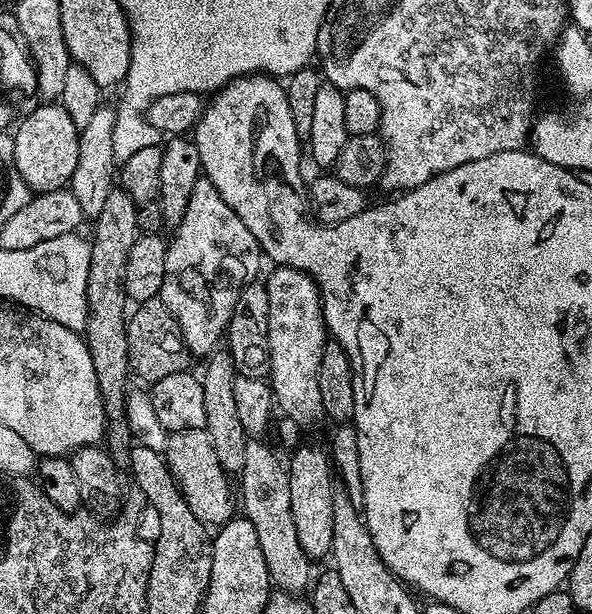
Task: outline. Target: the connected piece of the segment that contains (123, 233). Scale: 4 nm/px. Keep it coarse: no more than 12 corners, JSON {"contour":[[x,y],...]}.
{"contour":[[104,197],[89,240],[84,338],[115,463],[130,462],[124,269],[139,204]]}

